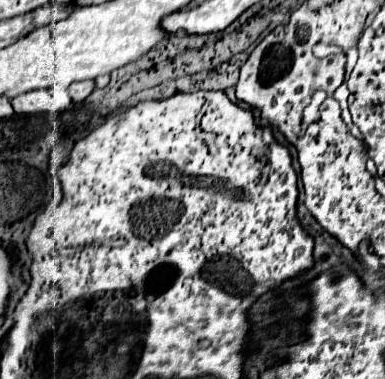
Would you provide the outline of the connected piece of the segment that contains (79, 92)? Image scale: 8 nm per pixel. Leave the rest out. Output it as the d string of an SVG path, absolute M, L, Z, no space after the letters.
M78 81L68 87L72 101L84 101L94 91L94 81Z

